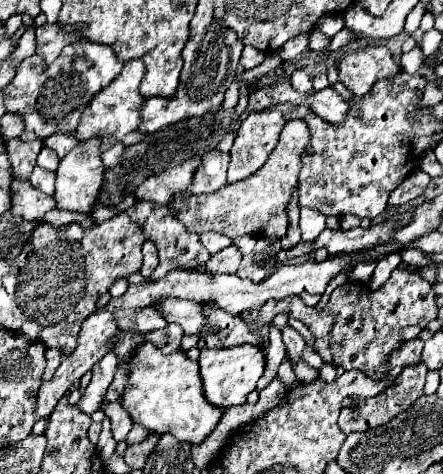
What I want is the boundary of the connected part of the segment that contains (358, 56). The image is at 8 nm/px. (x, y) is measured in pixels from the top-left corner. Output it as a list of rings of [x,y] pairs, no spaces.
[[[365,46],[347,52],[339,60],[337,68],[339,82],[359,98],[365,96],[379,78],[393,80],[399,74],[399,66],[395,64],[387,46]]]

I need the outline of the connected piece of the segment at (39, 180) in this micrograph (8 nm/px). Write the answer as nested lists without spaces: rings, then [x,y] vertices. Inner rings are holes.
[[[35,166],[35,170],[31,172],[29,176],[29,182],[33,188],[53,196],[53,188],[55,188],[55,172],[49,172],[49,170],[43,170],[39,166]]]

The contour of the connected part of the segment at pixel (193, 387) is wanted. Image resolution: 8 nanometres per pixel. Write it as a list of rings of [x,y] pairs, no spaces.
[[[143,344],[127,360],[129,384],[121,396],[123,408],[129,412],[133,422],[145,426],[153,434],[171,432],[177,440],[189,444],[201,444],[219,424],[223,412],[213,408],[205,394],[201,392],[201,374],[197,362],[189,360],[185,352],[173,352],[163,356],[153,344]]]

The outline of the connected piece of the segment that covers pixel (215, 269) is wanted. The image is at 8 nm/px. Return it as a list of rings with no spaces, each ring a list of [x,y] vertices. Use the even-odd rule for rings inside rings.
[[[231,244],[229,248],[213,254],[205,262],[203,272],[209,272],[209,274],[235,274],[239,262],[241,262],[241,252]]]

